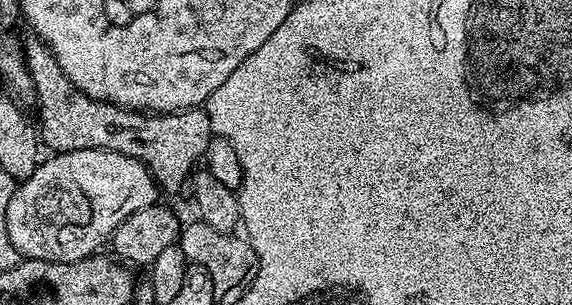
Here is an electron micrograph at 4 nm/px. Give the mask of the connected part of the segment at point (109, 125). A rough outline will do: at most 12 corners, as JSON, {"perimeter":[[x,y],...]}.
{"perimeter":[[28,39],[37,135],[52,153],[137,158],[175,192],[211,148],[202,107],[89,98]]}

